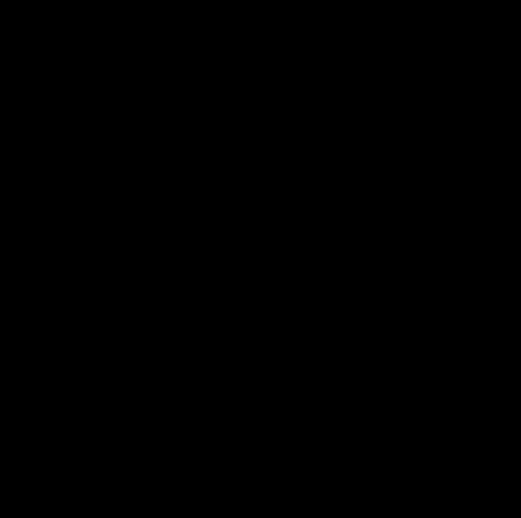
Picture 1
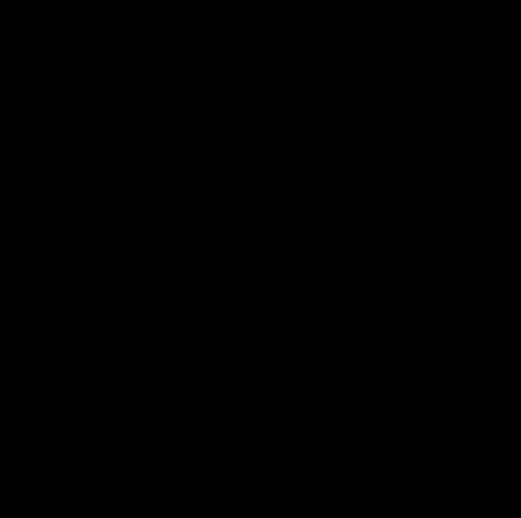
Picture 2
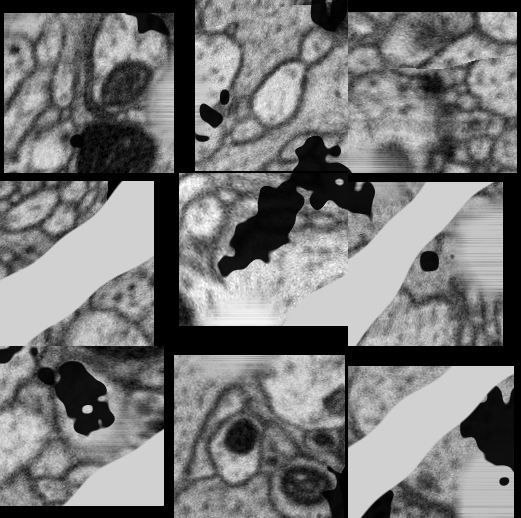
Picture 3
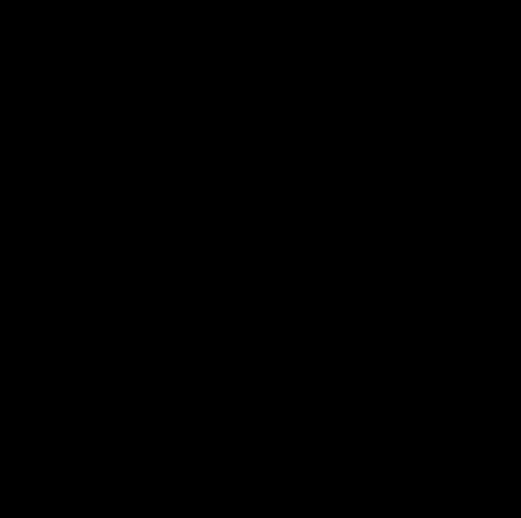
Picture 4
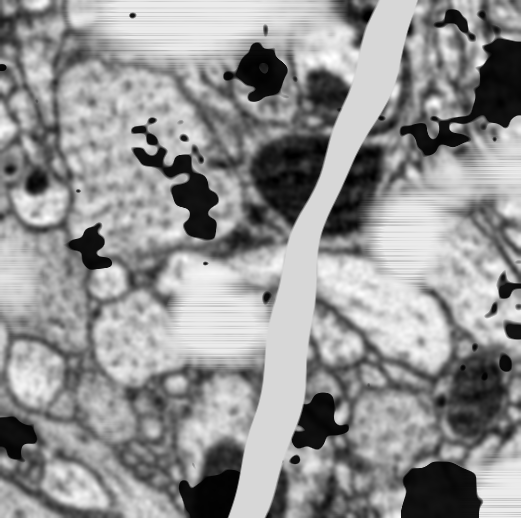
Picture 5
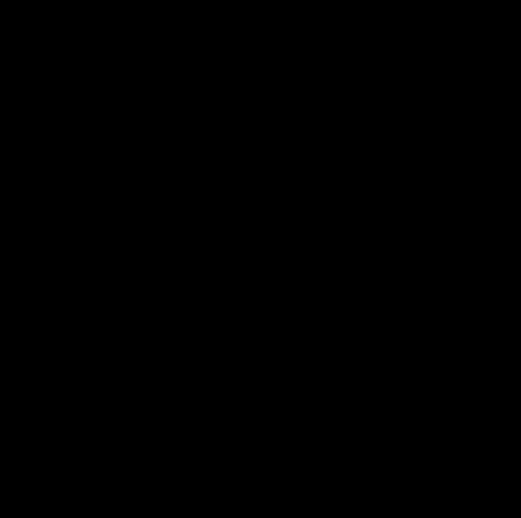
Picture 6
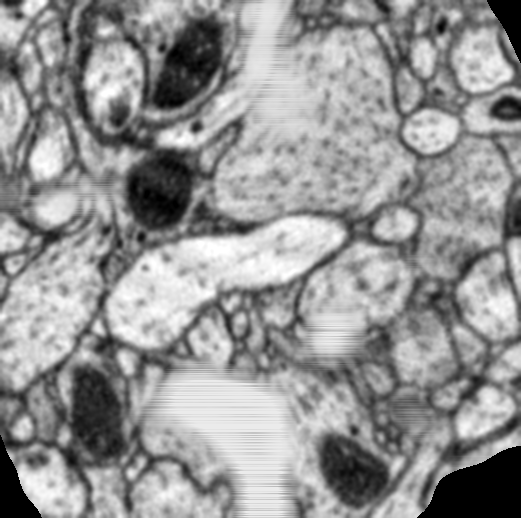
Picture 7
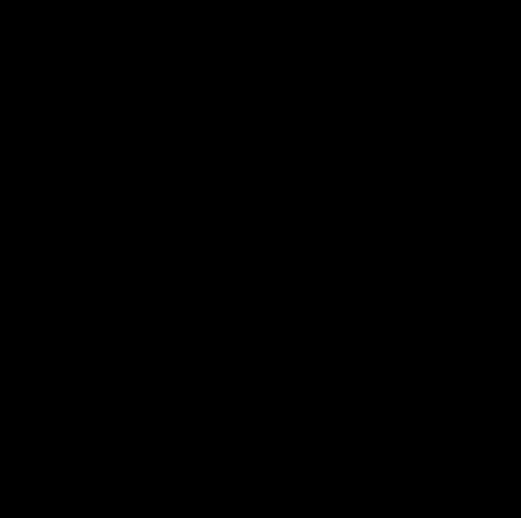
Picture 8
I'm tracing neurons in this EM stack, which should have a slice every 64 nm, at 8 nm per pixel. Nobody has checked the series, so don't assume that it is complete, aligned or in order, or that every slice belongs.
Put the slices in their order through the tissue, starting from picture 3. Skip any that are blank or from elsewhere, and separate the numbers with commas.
3, 5, 7

